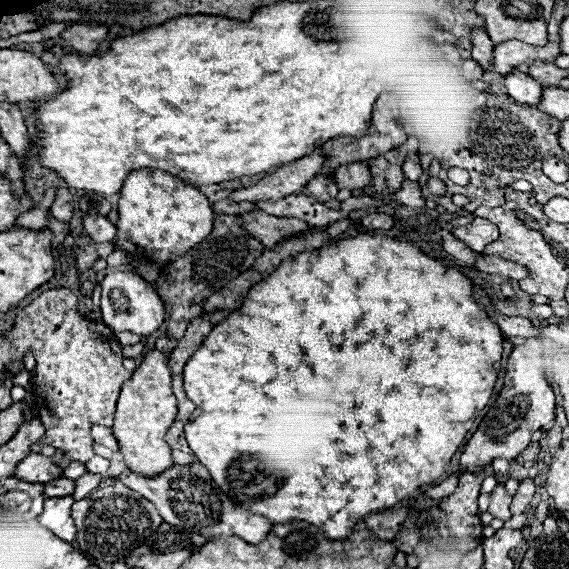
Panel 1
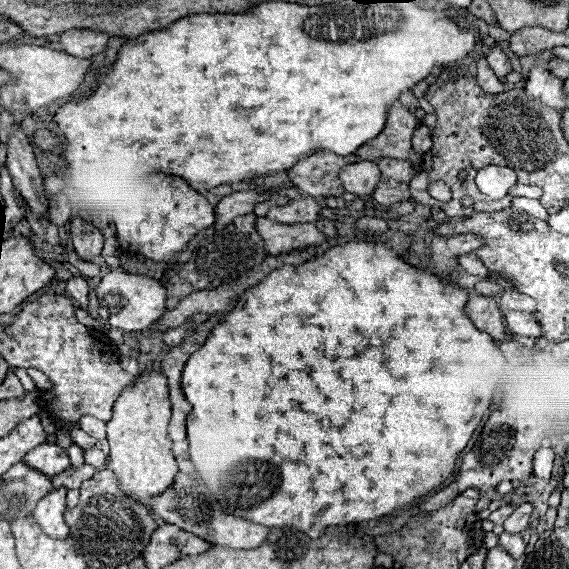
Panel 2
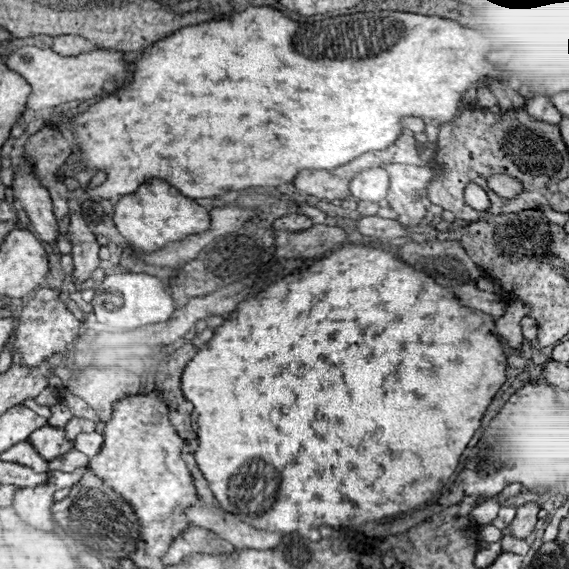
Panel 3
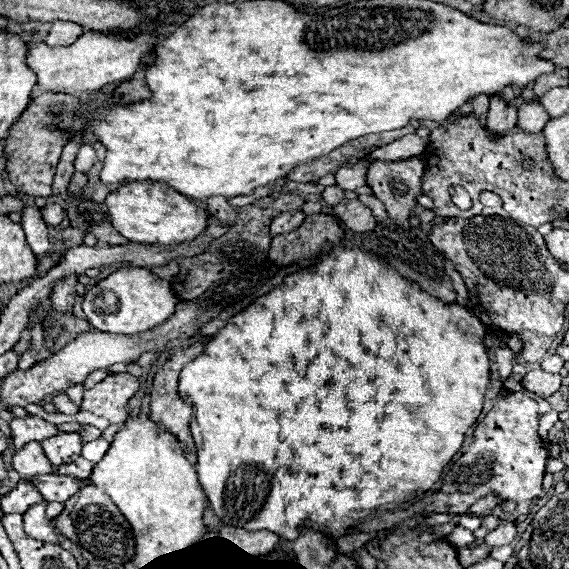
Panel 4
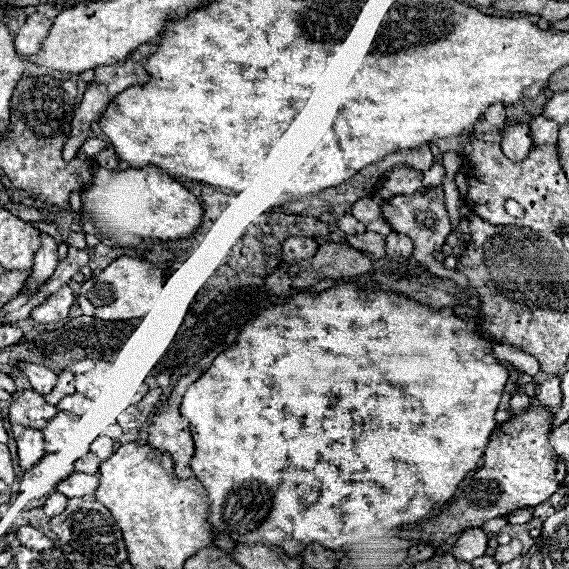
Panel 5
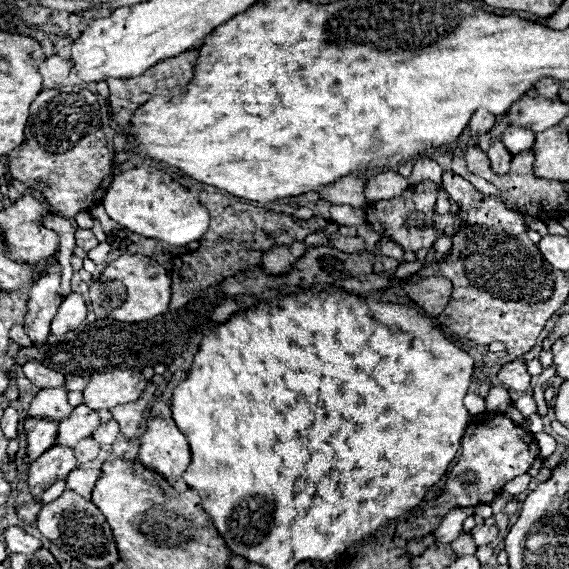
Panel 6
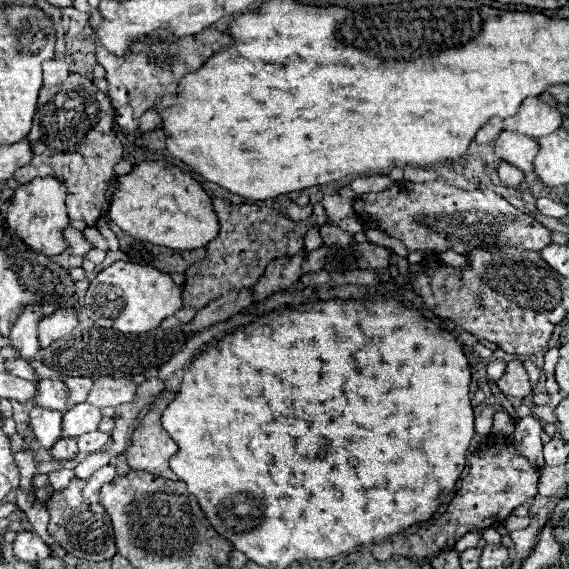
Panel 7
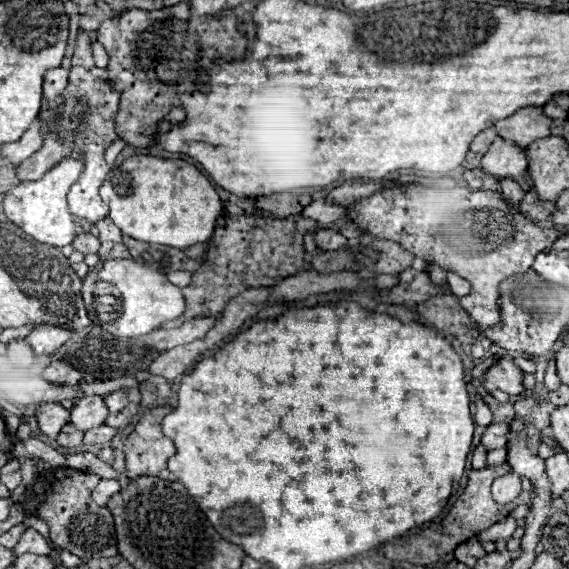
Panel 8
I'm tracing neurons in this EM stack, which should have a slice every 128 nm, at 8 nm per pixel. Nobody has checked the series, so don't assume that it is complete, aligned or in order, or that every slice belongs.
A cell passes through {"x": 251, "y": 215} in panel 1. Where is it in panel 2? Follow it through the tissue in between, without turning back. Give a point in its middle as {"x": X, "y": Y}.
{"x": 279, "y": 238}

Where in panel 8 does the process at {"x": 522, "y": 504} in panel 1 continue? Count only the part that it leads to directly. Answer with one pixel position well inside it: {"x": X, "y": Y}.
{"x": 491, "y": 566}

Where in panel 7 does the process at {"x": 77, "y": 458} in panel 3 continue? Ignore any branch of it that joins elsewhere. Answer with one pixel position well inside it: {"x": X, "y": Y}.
{"x": 90, "y": 443}

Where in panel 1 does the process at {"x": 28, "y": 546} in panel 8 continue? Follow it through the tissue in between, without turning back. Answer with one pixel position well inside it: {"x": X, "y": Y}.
{"x": 56, "y": 517}

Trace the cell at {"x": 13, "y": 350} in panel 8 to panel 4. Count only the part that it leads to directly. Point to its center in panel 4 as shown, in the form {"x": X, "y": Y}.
{"x": 37, "y": 235}

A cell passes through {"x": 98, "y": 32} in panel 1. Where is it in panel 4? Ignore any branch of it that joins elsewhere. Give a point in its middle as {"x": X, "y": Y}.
{"x": 62, "y": 33}

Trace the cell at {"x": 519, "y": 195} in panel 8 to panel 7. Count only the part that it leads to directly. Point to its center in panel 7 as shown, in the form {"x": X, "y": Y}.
{"x": 509, "y": 174}

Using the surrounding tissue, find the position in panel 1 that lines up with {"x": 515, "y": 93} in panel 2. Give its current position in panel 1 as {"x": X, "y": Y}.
{"x": 500, "y": 103}

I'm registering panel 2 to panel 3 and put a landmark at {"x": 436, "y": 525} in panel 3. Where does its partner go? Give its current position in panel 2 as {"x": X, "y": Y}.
{"x": 430, "y": 529}

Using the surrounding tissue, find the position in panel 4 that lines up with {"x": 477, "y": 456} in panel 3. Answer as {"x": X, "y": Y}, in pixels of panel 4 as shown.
{"x": 465, "y": 461}

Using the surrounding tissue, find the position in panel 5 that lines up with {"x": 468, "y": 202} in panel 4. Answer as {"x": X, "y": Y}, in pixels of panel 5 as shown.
{"x": 492, "y": 215}

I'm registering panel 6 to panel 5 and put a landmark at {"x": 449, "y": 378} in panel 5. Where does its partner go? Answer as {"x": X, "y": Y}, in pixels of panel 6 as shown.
{"x": 426, "y": 368}

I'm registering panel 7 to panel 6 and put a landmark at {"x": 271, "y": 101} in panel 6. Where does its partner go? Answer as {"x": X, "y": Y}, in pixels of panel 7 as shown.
{"x": 269, "y": 101}

